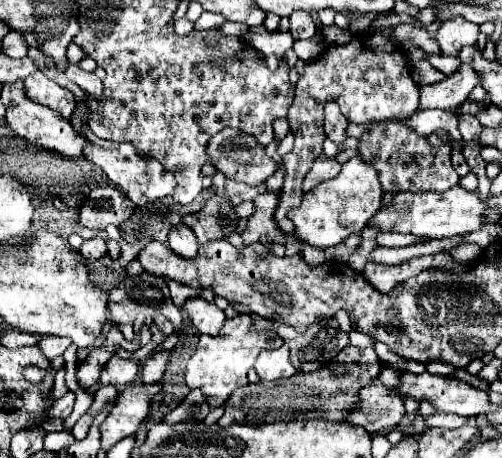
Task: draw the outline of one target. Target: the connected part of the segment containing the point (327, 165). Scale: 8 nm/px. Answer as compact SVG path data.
M324 154L318 156L318 158L314 160L314 166L312 166L310 174L308 174L306 180L304 180L304 192L312 190L314 186L318 186L318 184L324 182L324 180L330 180L330 178L338 176L338 172L340 172L340 164L338 164L334 158L328 158L328 156L324 156Z

